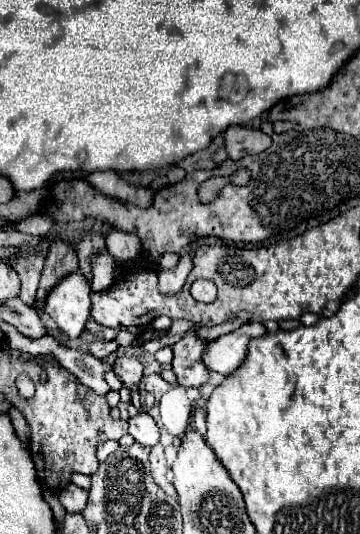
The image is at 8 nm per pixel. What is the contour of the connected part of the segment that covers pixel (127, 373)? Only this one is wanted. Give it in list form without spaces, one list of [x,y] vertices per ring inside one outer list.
[[[118,357],[112,369],[128,389],[138,389],[138,383],[142,379],[142,363],[136,357]]]

